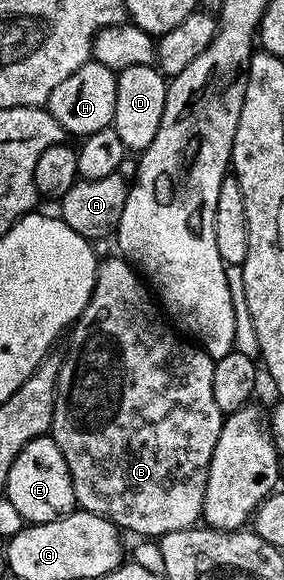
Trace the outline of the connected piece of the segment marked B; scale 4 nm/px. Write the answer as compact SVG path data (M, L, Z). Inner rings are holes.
M120 255L109 257L106 261L104 258L98 264L91 299L85 310L81 312L80 319L72 326L68 337L69 354L67 352L64 354L61 374L57 380L57 398L53 408L51 436L53 442L59 447L59 451L63 451L63 459L67 459L67 467L71 471L71 483L77 500L76 508L105 517L126 534L138 533L136 536L141 539L160 539L171 531L194 528L202 520L203 495L207 491L209 464L211 455L215 455L215 443L219 443L219 431L223 420L219 403L215 403L214 358L209 357L200 345L186 339L170 324L166 314L159 308L148 284Z

